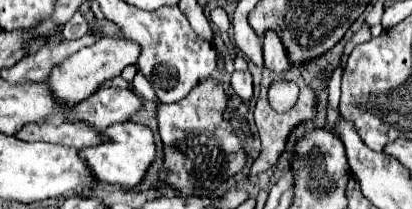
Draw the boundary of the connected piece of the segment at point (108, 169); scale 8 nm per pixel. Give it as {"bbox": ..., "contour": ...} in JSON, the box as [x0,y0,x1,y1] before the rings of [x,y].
{"bbox":[81,121,157,189],"contour":[[[129,121],[129,123],[119,123],[105,129],[105,135],[109,135],[107,143],[87,147],[85,151],[81,151],[81,155],[85,155],[85,161],[93,167],[93,171],[101,175],[101,181],[121,185],[123,189],[137,189],[155,161],[157,145],[153,141],[153,131],[147,125]]]}

